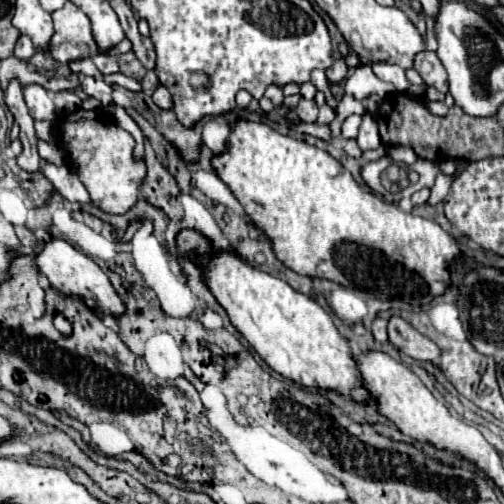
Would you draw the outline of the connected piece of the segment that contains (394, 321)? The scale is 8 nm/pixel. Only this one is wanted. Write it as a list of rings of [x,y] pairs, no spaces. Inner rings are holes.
[[[392,315],[388,321],[388,339],[394,347],[398,347],[404,355],[420,361],[438,361],[440,349],[438,345],[416,331],[408,321],[398,315]]]

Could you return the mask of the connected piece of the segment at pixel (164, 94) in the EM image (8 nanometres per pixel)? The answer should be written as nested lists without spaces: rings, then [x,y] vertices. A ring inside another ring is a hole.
[[[158,85],[158,87],[154,89],[152,99],[154,99],[154,103],[156,103],[158,107],[162,107],[162,109],[170,109],[170,107],[172,107],[172,97],[170,97],[170,93],[168,93],[168,89],[166,89],[164,85]]]

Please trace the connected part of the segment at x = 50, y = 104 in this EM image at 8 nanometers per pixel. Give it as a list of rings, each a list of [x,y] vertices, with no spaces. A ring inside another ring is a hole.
[[[26,85],[24,87],[24,99],[30,109],[30,115],[34,119],[54,119],[56,117],[56,107],[52,93],[46,91],[42,85]]]

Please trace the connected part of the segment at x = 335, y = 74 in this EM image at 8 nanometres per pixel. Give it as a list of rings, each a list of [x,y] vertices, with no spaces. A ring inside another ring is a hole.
[[[336,59],[334,61],[334,65],[330,67],[330,71],[326,71],[326,77],[328,77],[328,81],[332,81],[332,83],[338,83],[338,81],[342,81],[348,73],[348,67],[346,67],[346,61],[344,59]]]

